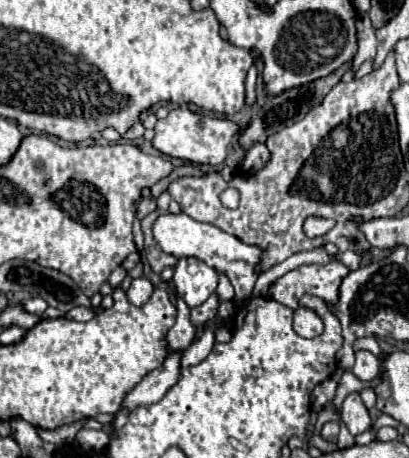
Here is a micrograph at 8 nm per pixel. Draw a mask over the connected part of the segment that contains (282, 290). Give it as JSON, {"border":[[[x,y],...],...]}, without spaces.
{"border":[[[334,260],[330,264],[306,264],[290,270],[270,286],[270,296],[290,308],[300,300],[302,294],[312,294],[328,304],[338,302],[338,286],[350,270]]]}

